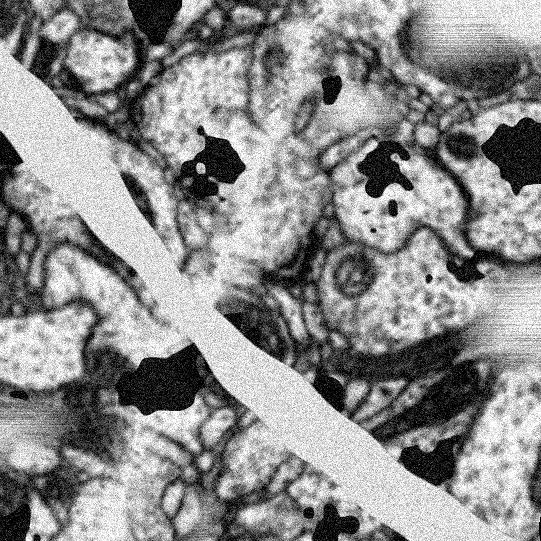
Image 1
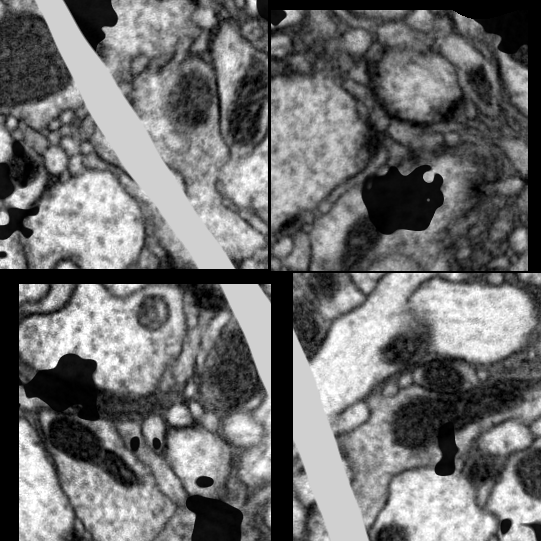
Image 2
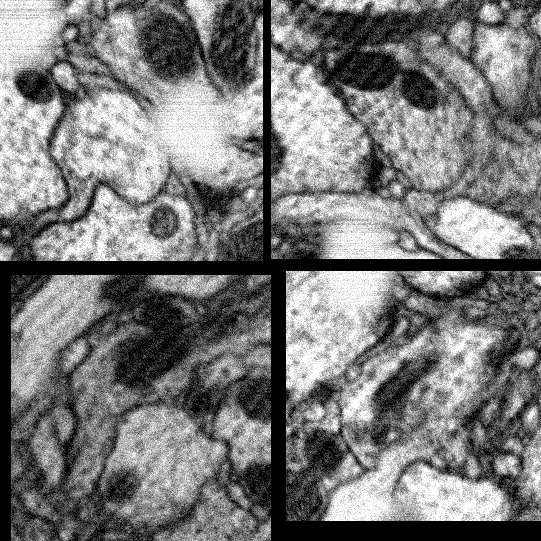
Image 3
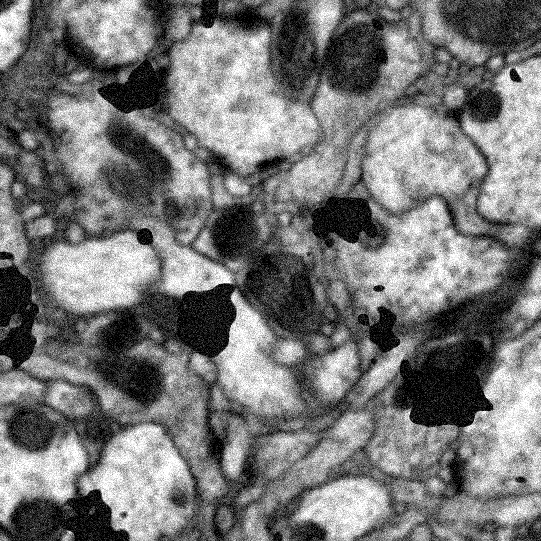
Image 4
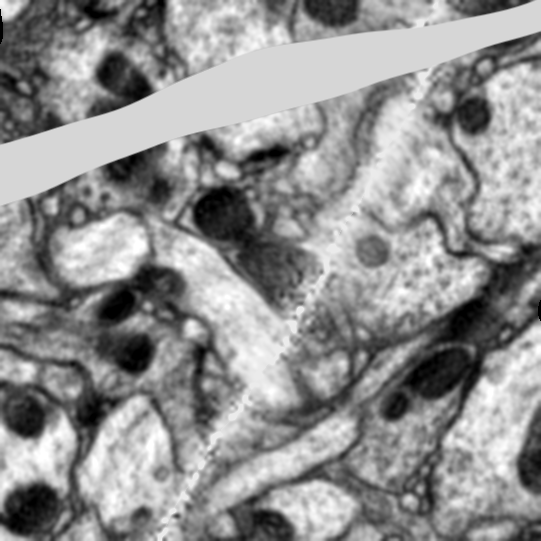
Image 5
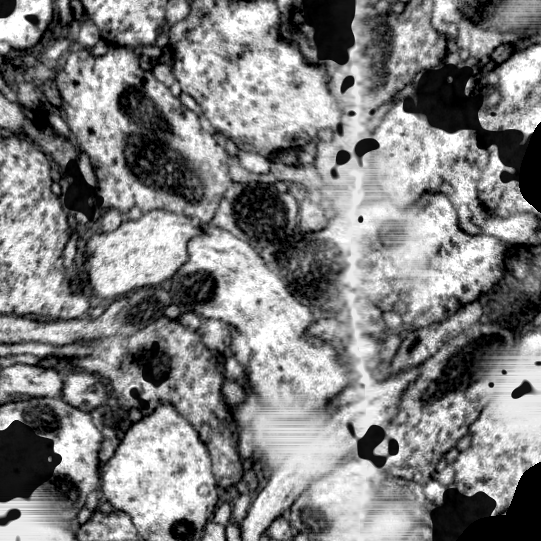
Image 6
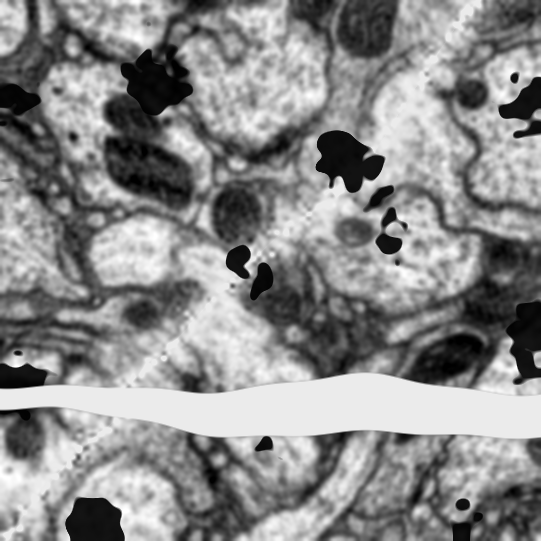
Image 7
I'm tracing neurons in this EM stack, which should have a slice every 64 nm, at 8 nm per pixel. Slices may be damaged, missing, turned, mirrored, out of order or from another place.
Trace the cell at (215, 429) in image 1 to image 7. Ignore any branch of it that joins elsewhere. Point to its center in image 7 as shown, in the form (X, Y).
(295, 333)

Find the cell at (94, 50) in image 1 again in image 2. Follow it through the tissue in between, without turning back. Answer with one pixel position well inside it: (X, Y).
(422, 87)

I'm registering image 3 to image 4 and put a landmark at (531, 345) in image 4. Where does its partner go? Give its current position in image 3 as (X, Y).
(285, 68)

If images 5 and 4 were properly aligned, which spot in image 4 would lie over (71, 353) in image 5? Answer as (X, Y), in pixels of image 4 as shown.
(81, 375)

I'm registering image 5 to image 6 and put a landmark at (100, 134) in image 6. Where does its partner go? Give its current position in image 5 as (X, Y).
(66, 99)

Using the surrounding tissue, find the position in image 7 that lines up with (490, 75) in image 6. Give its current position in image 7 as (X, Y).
(472, 73)

